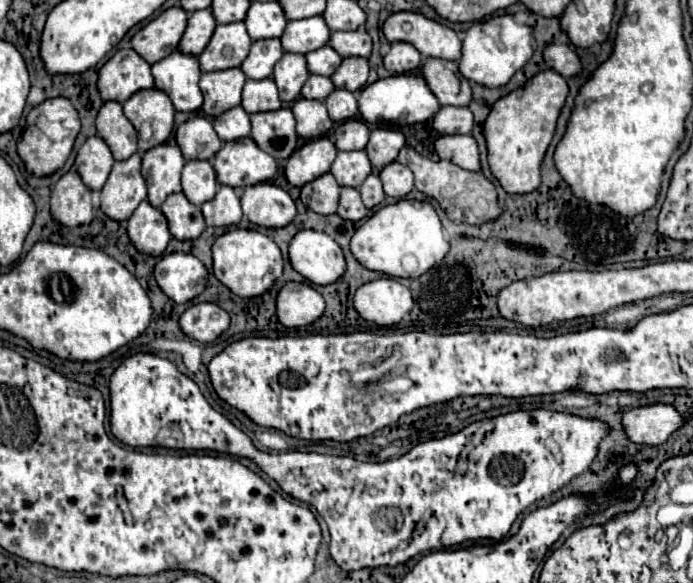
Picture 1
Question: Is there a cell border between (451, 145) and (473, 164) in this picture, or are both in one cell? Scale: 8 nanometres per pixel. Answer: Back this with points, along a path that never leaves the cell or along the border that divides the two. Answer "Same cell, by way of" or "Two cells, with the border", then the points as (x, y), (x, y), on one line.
Same cell, by way of (460, 154)

